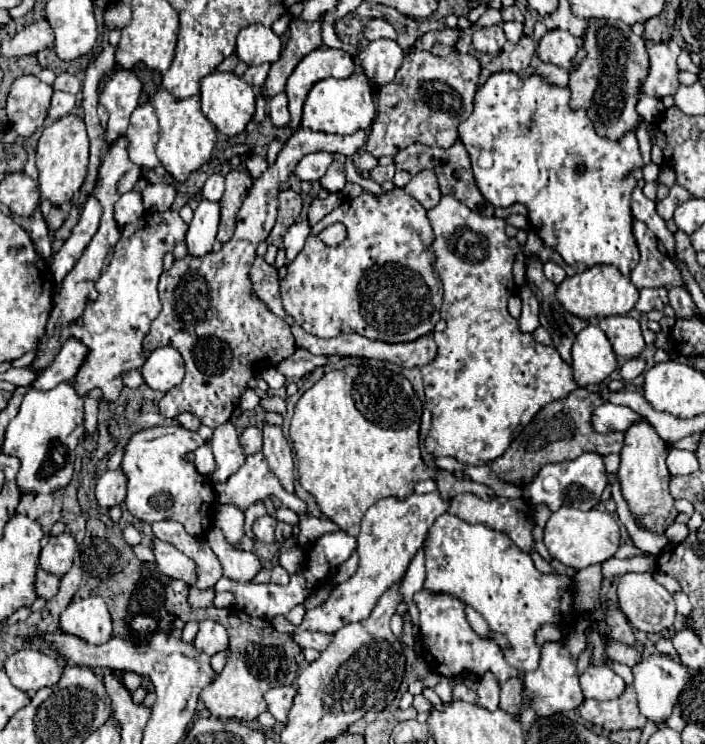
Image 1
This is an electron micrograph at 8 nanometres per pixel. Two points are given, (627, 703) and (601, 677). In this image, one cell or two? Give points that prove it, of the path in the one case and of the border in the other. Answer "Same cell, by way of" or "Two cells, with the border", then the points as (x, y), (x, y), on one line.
Two cells, with the border (584, 700), (596, 699), (597, 701), (610, 701), (613, 699), (618, 699), (618, 696), (621, 696), (622, 692), (625, 692), (628, 686)

